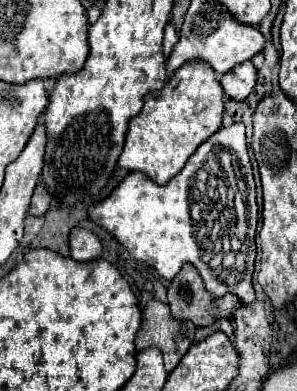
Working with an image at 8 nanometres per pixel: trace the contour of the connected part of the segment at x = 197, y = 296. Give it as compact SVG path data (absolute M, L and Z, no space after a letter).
M183 265L167 289L167 301L175 319L189 319L197 327L215 323L221 317L231 317L241 301L227 293L213 297L207 293L201 275L193 265Z

